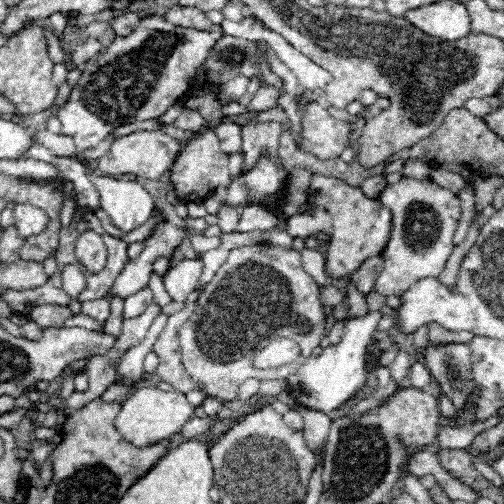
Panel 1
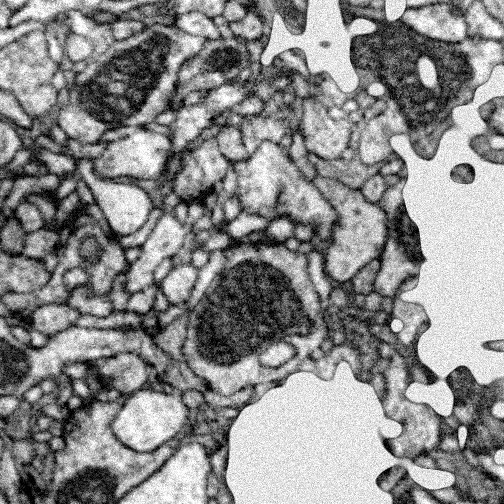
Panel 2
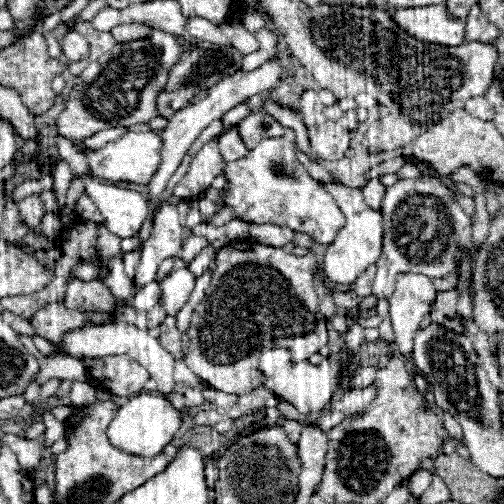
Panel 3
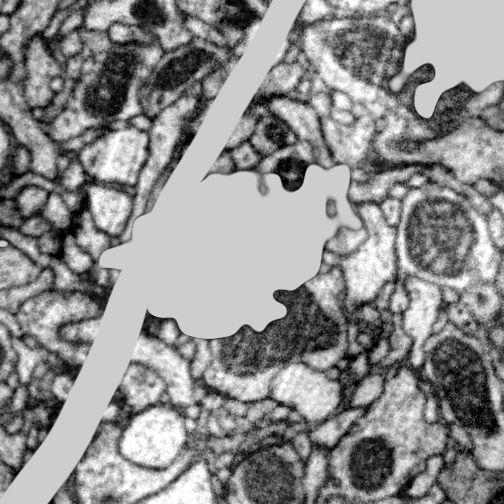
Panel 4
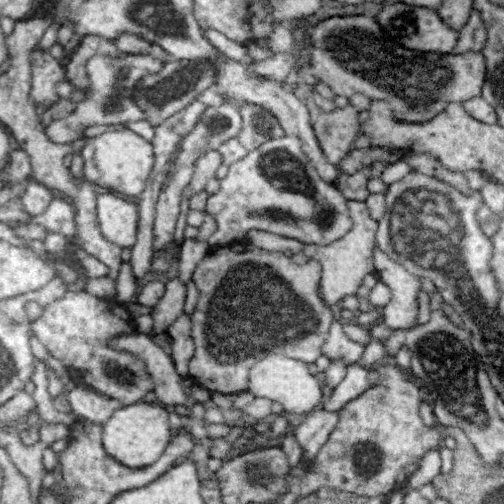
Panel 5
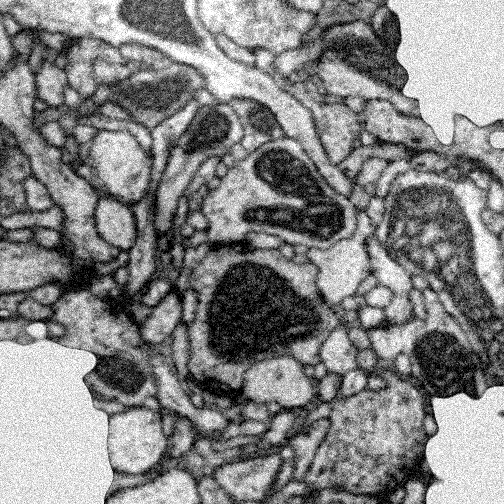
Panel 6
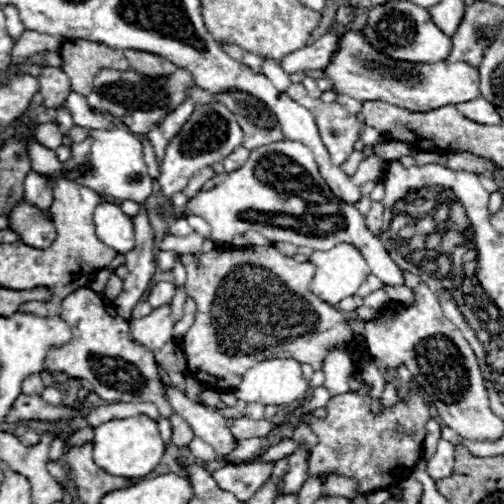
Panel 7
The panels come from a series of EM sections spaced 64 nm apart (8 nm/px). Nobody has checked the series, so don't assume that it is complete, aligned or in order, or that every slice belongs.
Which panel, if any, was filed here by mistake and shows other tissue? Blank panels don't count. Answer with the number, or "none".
none

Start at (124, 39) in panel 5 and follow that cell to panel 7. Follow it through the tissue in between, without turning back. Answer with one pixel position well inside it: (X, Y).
(152, 66)

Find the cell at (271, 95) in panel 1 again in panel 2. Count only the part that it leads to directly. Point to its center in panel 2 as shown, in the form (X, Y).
(252, 106)

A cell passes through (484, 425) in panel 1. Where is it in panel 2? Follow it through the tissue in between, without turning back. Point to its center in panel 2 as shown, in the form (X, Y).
(450, 442)

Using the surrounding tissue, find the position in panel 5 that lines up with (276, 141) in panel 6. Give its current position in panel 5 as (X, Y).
(276, 141)

